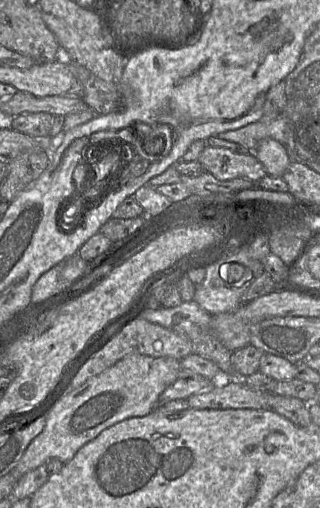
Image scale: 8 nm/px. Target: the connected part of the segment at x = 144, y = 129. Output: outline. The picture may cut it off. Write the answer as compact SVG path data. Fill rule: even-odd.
M136 123L131 127L119 130L103 130L94 133L90 138L90 145L101 137L115 137L115 140L123 140L134 146L137 154L143 159L151 162L160 161L164 157L154 156L144 149L144 144L152 140L155 136L155 130L159 124Z

